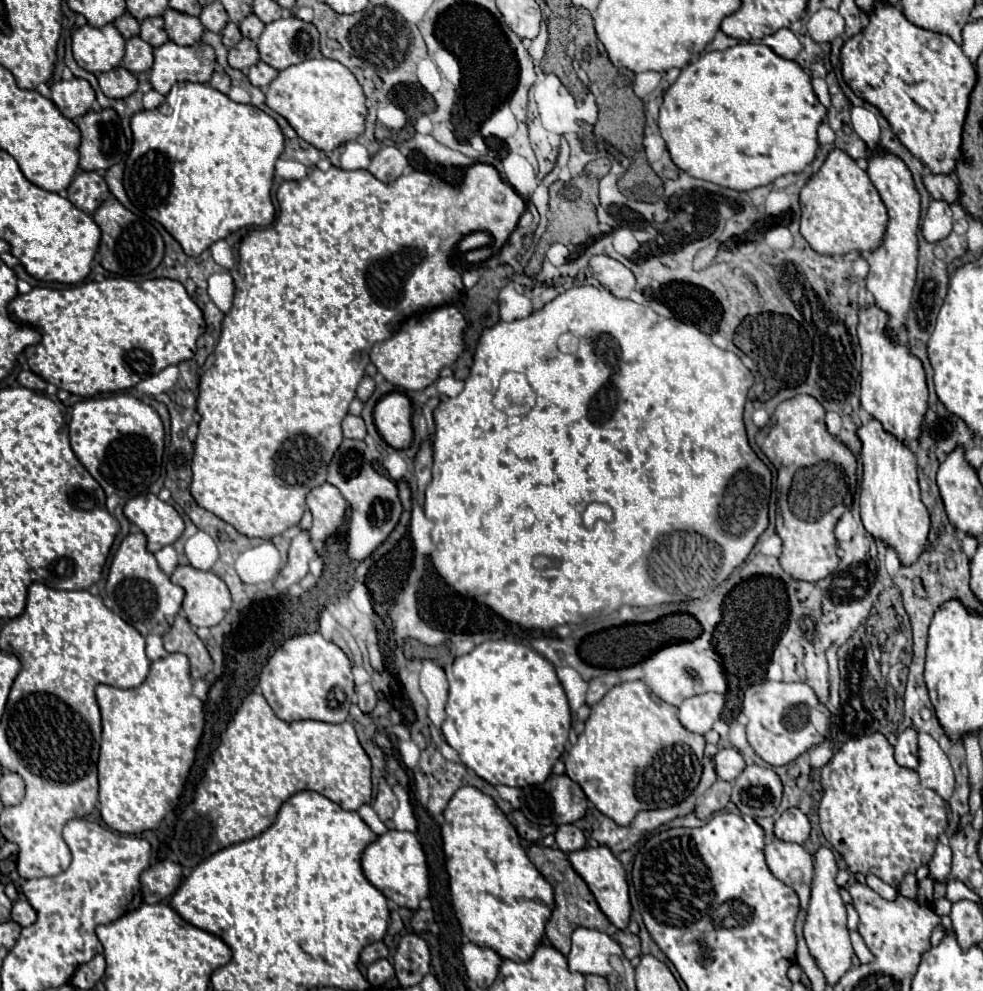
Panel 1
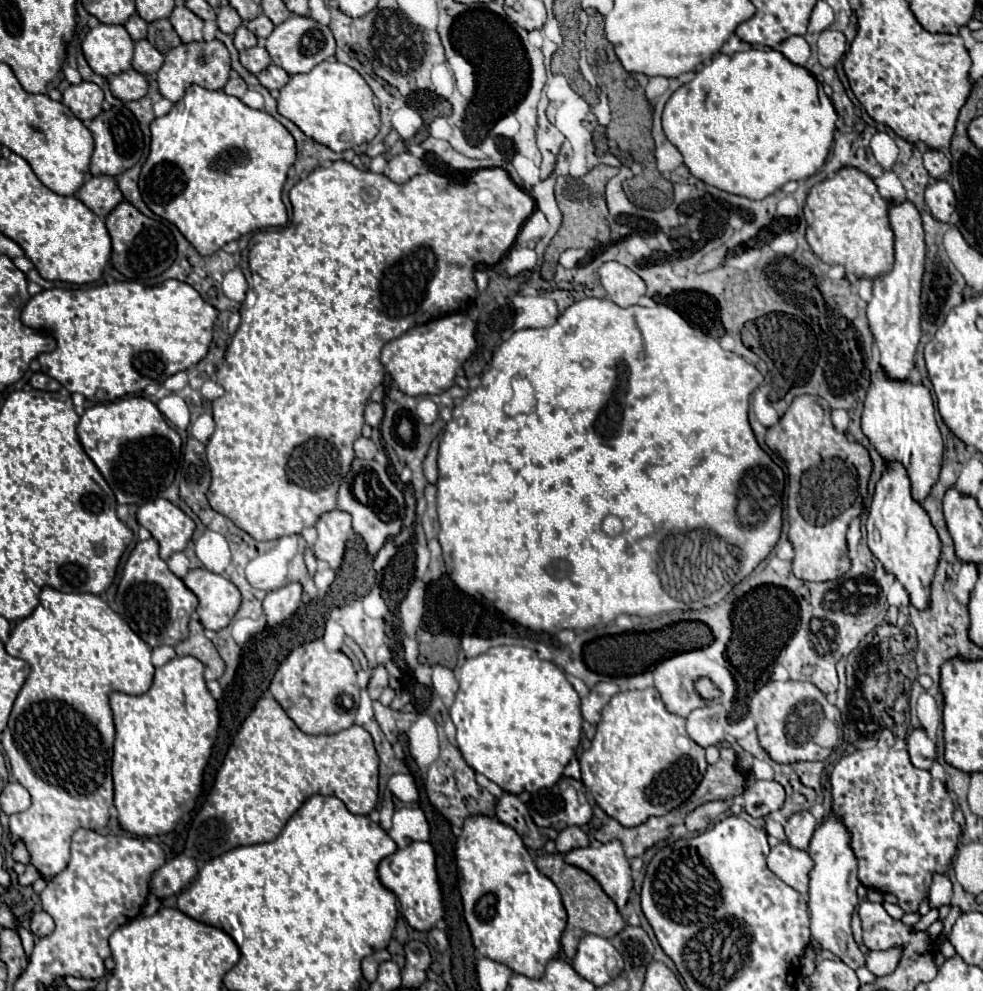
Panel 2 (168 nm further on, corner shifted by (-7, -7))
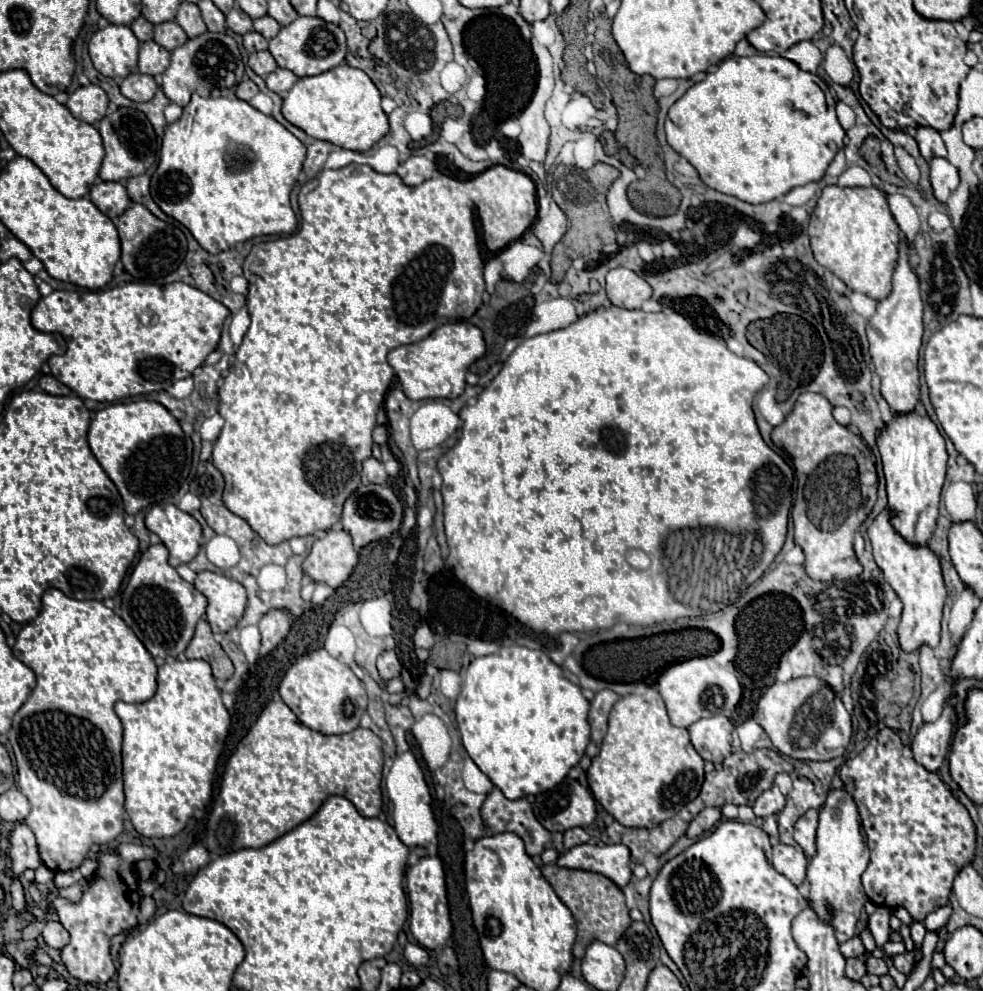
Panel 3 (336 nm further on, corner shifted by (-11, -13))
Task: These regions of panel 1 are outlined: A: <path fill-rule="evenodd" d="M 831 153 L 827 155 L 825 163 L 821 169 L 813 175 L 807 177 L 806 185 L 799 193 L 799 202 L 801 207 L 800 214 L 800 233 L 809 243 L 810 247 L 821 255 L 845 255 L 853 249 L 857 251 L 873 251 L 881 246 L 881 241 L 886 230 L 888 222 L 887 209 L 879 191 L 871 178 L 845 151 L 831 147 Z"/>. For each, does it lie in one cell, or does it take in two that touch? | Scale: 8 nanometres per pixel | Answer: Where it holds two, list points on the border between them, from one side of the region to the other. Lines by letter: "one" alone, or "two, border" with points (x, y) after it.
A: one

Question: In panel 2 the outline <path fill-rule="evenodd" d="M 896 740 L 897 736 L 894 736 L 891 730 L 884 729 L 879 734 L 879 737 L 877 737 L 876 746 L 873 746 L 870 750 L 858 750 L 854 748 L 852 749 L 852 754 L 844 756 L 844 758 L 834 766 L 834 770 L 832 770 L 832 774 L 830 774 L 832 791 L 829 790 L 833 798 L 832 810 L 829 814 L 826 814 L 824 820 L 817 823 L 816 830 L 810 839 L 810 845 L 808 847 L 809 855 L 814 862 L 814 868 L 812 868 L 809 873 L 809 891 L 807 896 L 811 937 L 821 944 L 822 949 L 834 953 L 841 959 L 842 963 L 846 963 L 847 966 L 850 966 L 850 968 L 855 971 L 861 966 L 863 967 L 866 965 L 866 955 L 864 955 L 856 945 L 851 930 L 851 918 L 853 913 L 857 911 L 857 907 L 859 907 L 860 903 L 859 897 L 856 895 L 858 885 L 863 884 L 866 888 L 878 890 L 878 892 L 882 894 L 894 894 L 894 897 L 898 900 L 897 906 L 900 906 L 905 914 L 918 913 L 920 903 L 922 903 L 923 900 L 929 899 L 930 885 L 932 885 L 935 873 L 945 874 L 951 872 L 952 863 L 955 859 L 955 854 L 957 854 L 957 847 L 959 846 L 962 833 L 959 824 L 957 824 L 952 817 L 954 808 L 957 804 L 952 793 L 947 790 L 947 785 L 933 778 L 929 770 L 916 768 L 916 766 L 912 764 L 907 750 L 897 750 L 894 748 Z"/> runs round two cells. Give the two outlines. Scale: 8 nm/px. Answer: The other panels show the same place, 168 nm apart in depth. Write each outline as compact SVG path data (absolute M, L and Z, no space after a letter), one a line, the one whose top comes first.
M884 729L879 734L879 737L877 737L876 746L873 746L870 750L852 749L852 754L844 756L844 758L834 766L834 770L832 770L832 774L830 774L832 791L829 790L829 793L833 798L831 811L834 811L837 816L842 818L847 830L851 832L851 849L854 849L854 853L858 859L858 881L868 889L878 890L878 892L882 894L894 894L894 897L898 900L897 906L900 906L900 908L904 910L904 913L908 914L918 913L920 903L922 903L923 900L929 899L930 885L932 885L935 873L945 874L951 872L952 863L955 859L955 854L957 854L957 847L959 846L962 832L959 824L957 824L952 817L957 804L952 793L947 790L947 785L933 778L929 770L916 768L916 766L912 764L907 750L897 750L894 748L896 740L897 736L894 736L891 730Z
M834 811L817 823L808 851L814 862L814 868L809 873L807 896L811 937L821 944L822 949L834 953L842 963L856 971L866 965L866 955L856 945L851 930L851 918L860 903L856 895L861 884L857 878L858 859L851 849L851 832Z

